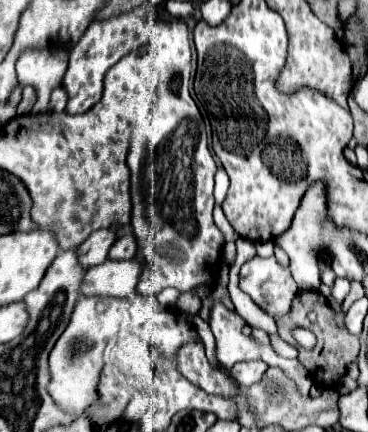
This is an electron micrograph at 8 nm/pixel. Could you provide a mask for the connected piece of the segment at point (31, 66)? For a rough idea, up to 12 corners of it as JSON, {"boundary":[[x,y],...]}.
{"boundary":[[26,50],[16,72],[20,86],[36,90],[34,114],[46,112],[62,86],[68,56]]}

